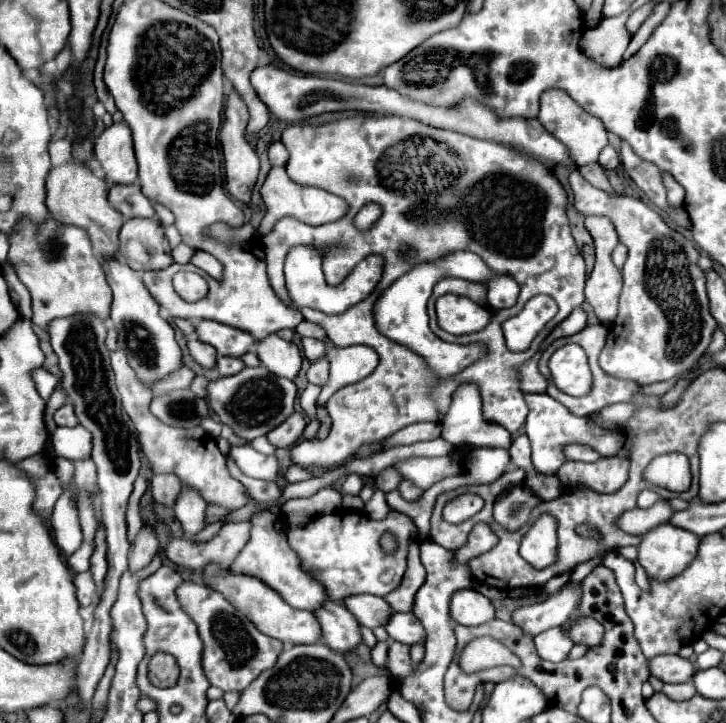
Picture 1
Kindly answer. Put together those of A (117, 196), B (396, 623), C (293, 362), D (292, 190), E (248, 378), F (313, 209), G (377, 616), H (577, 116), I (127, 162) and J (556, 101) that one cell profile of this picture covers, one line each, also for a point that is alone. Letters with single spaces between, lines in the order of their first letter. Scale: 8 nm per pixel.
A
B
C
D F
E
G
H J
I

